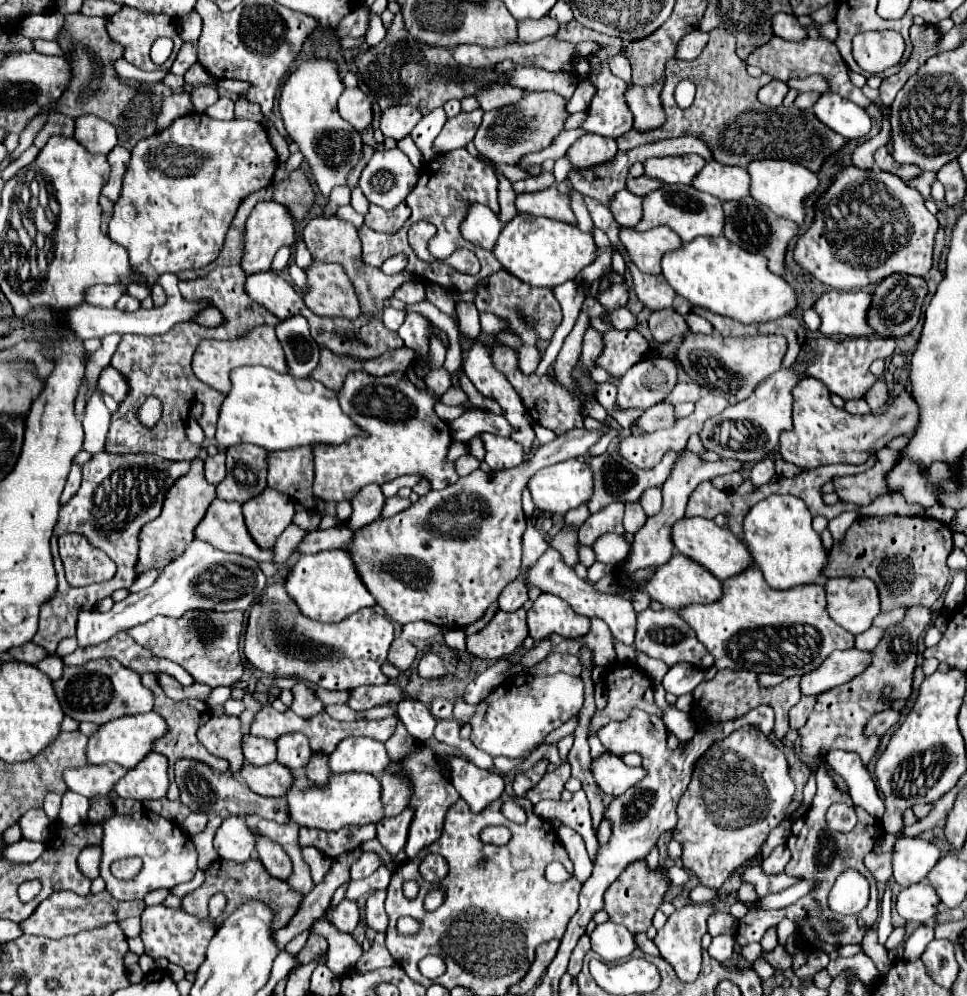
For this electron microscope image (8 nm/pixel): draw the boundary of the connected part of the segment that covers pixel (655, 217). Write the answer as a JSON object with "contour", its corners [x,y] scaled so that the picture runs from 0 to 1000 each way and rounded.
{"contour":[[[688,186],[675,194],[671,194],[671,198],[665,200],[667,206],[667,218],[663,220],[663,224],[657,228],[657,232],[671,232],[675,228],[688,226],[692,230],[696,230],[706,244],[717,242],[723,236],[731,236],[731,238],[744,238],[748,234],[748,226],[750,226],[750,214],[748,214],[748,206],[741,198],[721,192],[719,188],[713,186]]]}

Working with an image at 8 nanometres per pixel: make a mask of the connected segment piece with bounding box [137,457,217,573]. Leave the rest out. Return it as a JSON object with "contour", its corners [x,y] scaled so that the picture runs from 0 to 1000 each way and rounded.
{"contour":[[[208,459],[200,461],[198,473],[191,479],[187,479],[187,483],[183,483],[183,487],[179,487],[179,491],[175,491],[166,517],[160,523],[156,523],[154,527],[150,527],[150,531],[146,531],[142,573],[144,575],[150,575],[154,571],[166,573],[171,567],[175,567],[177,561],[183,561],[191,553],[195,543],[202,541],[200,531],[206,527],[208,519],[212,517],[214,509],[218,507],[218,503],[222,499],[224,499],[222,487],[216,487],[212,481],[212,475],[210,475],[210,461]]]}

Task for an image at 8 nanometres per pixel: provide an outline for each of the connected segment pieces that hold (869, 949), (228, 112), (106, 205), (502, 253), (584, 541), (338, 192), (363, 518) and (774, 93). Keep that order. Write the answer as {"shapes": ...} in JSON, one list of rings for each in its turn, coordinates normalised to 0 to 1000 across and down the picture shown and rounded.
{"shapes":[[[[901,933],[899,939],[895,939],[895,945],[890,947],[890,951],[892,951],[892,957],[895,957],[895,959],[905,967],[905,971],[909,973],[909,979],[913,981],[915,975],[919,975],[921,965],[919,965],[919,961],[917,961],[917,953],[907,947],[907,935],[905,935],[905,933]]],[[[229,97],[222,105],[212,109],[212,115],[220,117],[220,119],[237,121],[237,119],[241,119],[241,101],[237,97]]],[[[104,198],[102,200],[102,206],[104,206],[104,210],[107,210],[107,220],[104,220],[104,232],[111,236],[111,224],[113,224],[113,220],[115,220],[115,216],[117,216],[117,204],[115,202],[109,202],[109,198]]],[[[535,216],[520,228],[510,254],[518,262],[520,270],[531,274],[539,282],[551,288],[572,290],[588,280],[595,280],[603,268],[611,266],[617,260],[619,250],[613,242],[613,236],[599,232],[597,226],[566,218]]],[[[634,504],[622,515],[611,517],[601,529],[599,529],[599,545],[601,547],[613,547],[622,537],[626,535],[646,535],[644,531],[644,505]]],[[[353,186],[353,188],[346,188],[340,196],[340,204],[336,208],[336,216],[344,216],[349,212],[351,206],[359,206],[363,202],[363,190],[359,186]]],[[[377,487],[377,491],[373,491],[369,495],[369,499],[365,499],[365,517],[359,523],[359,529],[369,533],[382,525],[386,525],[396,511],[398,499],[394,495],[392,487]]],[[[797,81],[795,85],[791,85],[787,91],[785,91],[785,101],[789,105],[795,105],[795,107],[806,107],[810,103],[810,97],[814,95],[814,85],[810,81]]]]}

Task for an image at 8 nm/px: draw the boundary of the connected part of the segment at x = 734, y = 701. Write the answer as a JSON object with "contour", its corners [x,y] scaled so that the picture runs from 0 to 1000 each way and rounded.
{"contour":[[[748,672],[741,674],[741,678],[735,684],[727,684],[719,694],[717,694],[717,712],[715,712],[715,724],[719,732],[733,730],[733,728],[744,728],[754,722],[768,720],[777,712],[785,708],[795,708],[801,714],[801,740],[810,742],[812,736],[816,734],[816,712],[826,706],[828,694],[824,692],[826,680],[812,682],[808,688],[801,690],[787,690],[783,684],[783,676],[779,674],[768,674],[768,672]]]}

